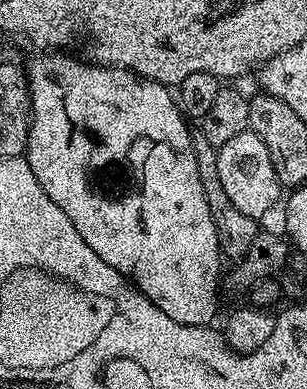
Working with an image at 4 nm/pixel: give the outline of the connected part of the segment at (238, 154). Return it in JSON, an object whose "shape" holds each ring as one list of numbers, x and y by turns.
{"shape":[[246,129,238,136,234,136,234,140,226,140,226,144,218,147,216,155,218,156,218,177,222,179,222,188,226,191,226,196,230,196,230,201,233,202,234,208,238,208,238,212,260,220,263,219,263,214,268,214,275,208,276,201,278,201,278,206,281,201,280,193,282,193,278,172,274,172,274,163,270,161,270,152,259,136]]}

